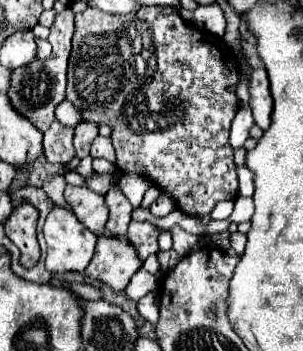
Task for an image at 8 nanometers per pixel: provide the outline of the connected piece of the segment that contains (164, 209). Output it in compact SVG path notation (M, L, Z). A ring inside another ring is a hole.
M162 192L162 194L160 194L160 198L152 202L152 208L150 208L150 212L152 212L154 216L160 216L160 218L162 218L162 216L170 214L174 208L176 208L174 200L172 200L172 198L170 198L166 192Z

